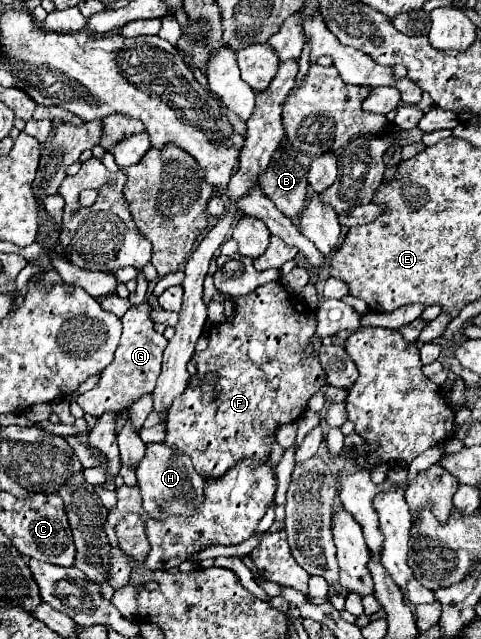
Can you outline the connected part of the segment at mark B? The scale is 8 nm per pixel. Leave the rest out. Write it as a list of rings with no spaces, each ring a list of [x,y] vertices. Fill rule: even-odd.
[[[285,145],[273,153],[267,171],[259,177],[259,189],[289,219],[297,219],[305,209],[309,163],[305,153]]]

